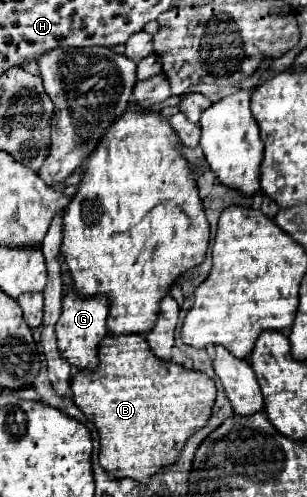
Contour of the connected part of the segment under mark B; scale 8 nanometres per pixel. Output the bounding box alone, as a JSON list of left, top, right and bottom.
[71,333,215,481]

